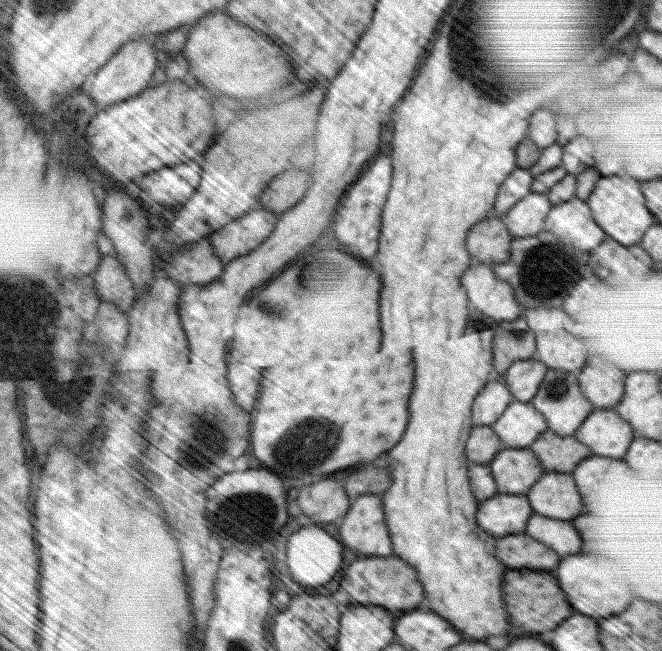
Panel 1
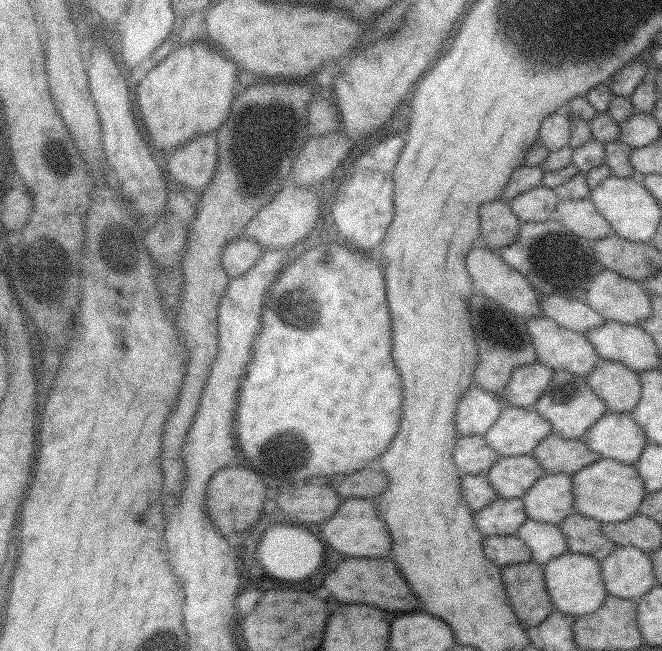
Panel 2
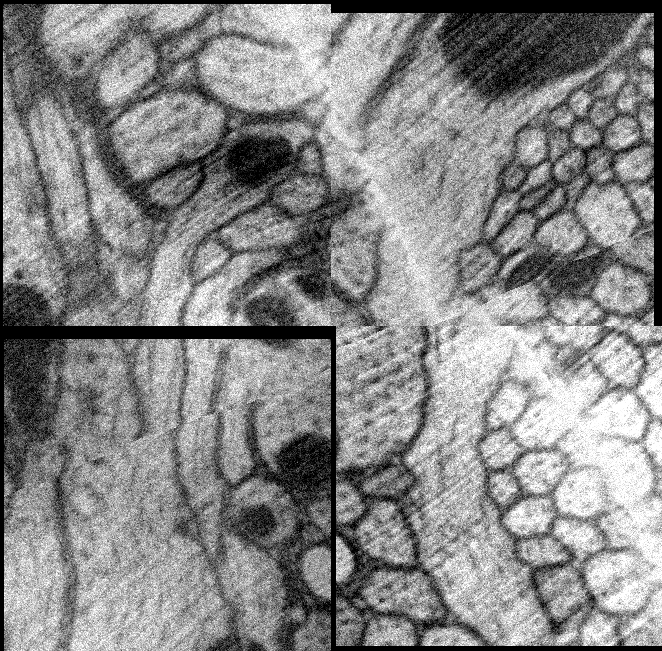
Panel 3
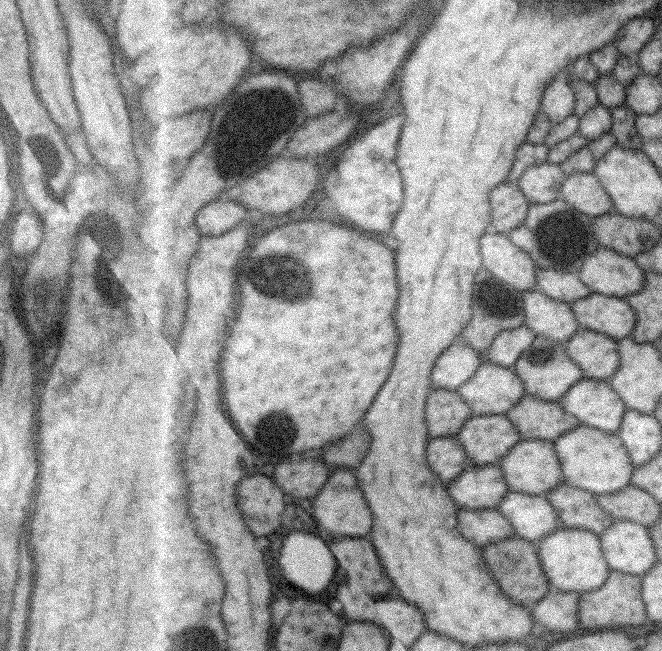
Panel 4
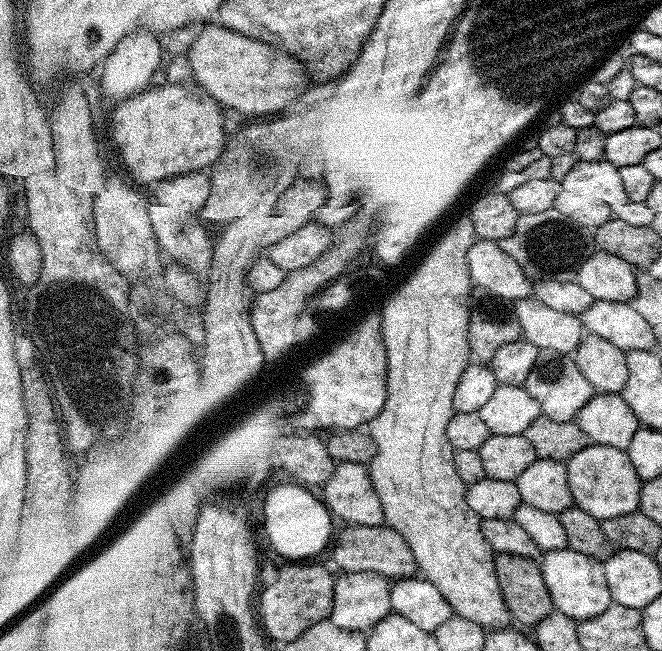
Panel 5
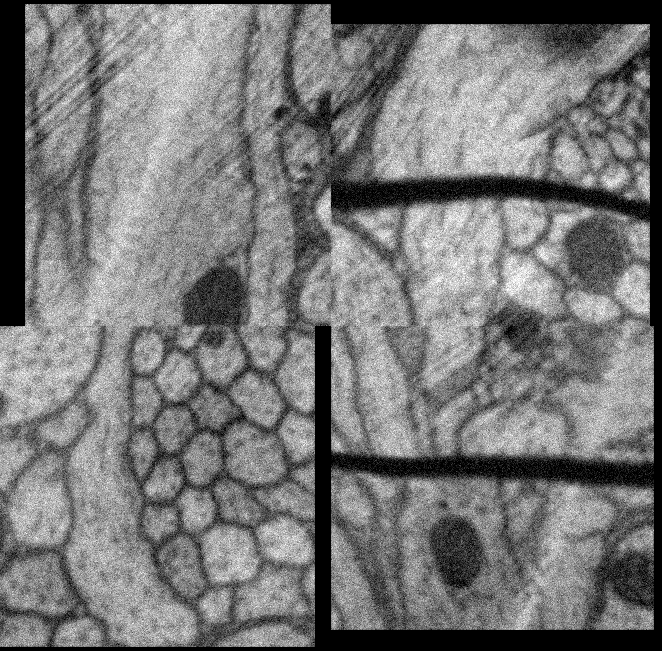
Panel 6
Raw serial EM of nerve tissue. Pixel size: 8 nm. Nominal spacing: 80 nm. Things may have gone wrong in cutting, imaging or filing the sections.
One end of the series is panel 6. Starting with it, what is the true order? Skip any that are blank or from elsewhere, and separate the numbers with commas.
6, 4, 2, 3, 5, 1

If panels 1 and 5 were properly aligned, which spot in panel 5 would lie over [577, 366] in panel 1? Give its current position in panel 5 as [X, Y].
[570, 344]

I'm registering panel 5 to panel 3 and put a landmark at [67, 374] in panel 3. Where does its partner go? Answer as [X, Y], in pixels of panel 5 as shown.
[134, 357]

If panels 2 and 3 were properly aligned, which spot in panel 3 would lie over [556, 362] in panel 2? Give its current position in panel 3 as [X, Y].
[565, 339]

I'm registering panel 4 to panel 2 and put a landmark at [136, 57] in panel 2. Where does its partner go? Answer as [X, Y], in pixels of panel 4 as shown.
[131, 61]

